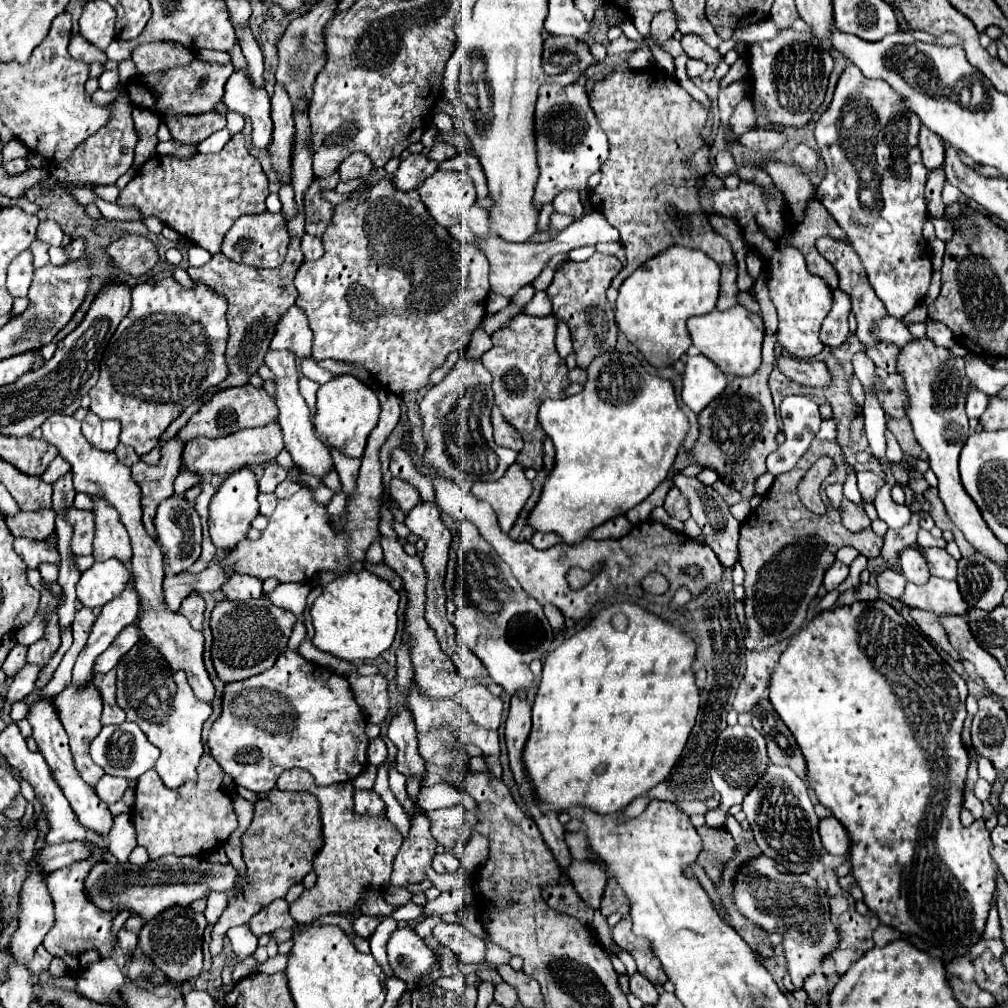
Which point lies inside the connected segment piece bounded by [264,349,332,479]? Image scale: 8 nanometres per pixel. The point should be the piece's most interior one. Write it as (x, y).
(308, 452)

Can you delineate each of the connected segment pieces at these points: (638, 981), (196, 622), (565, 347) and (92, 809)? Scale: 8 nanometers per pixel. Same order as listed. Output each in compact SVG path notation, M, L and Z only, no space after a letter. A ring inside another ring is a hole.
M634 973L634 975L630 975L628 981L630 981L630 993L634 993L638 999L642 999L648 1005L656 1003L656 999L658 999L656 987L646 977L642 977L640 973Z
M192 593L190 597L184 599L184 617L188 617L190 625L196 631L202 631L202 623L204 623L204 599L198 593Z
M558 319L558 329L556 329L556 349L558 355L564 359L572 351L572 339L570 339L570 329L564 319Z
M40 697L36 699L32 705L30 705L30 711L28 711L28 723L32 725L32 737L36 739L38 743L38 749L40 753L44 755L44 759L48 761L50 769L52 769L52 775L56 779L56 783L62 787L66 799L70 801L76 817L80 819L80 823L98 833L98 835L108 835L110 831L110 825L112 825L112 813L108 811L108 805L104 805L104 801L100 801L100 797L96 795L94 787L90 787L74 769L74 763L72 763L72 753L70 753L70 747L68 747L68 735L64 731L64 725L60 721L60 715L58 715L58 709L54 707L54 697Z

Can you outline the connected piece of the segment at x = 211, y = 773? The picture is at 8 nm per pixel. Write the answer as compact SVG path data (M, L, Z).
M206 753L198 765L198 781L184 783L178 789L168 789L156 771L146 771L138 779L134 811L132 821L138 833L138 845L146 847L150 859L160 859L164 855L200 857L202 851L206 853L222 847L238 827L232 799L222 789L222 769L214 757Z

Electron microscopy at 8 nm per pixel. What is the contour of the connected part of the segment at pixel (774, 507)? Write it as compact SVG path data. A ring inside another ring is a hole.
M814 439L810 449L800 457L796 467L774 479L768 493L760 499L758 507L750 513L750 517L742 523L740 529L740 563L746 571L744 579L744 617L746 617L746 635L744 645L750 651L764 651L776 643L790 639L796 629L802 629L806 621L806 613L810 601L818 595L818 587L826 569L832 567L836 559L836 551L844 545L854 547L864 557L878 557L882 549L882 537L874 531L868 533L852 533L842 525L842 513L830 505L830 499L822 493L822 501L828 507L826 515L816 515L808 511L798 497L798 483L806 475L806 471L814 465L814 461L822 455L834 459L842 475L830 475L828 483L840 483L846 479L848 463L838 443L818 441Z

